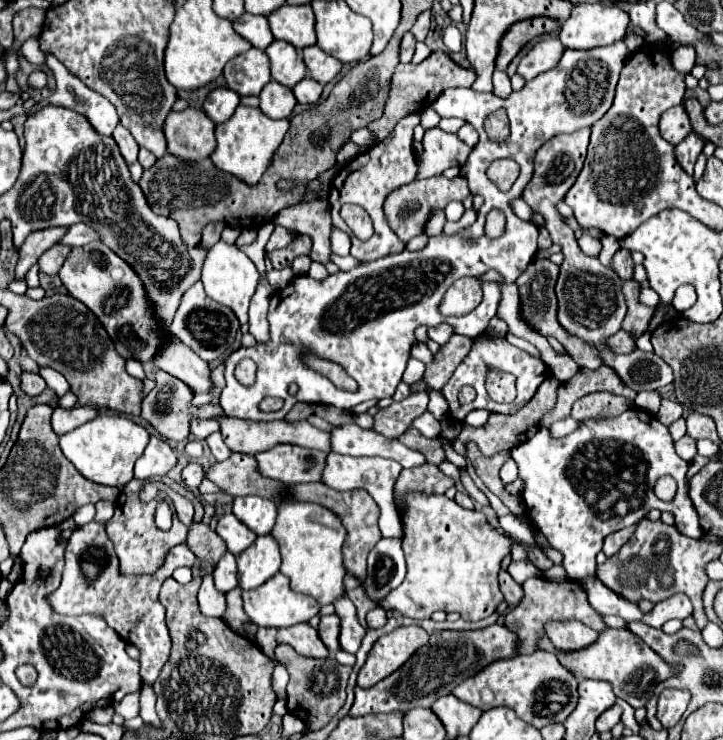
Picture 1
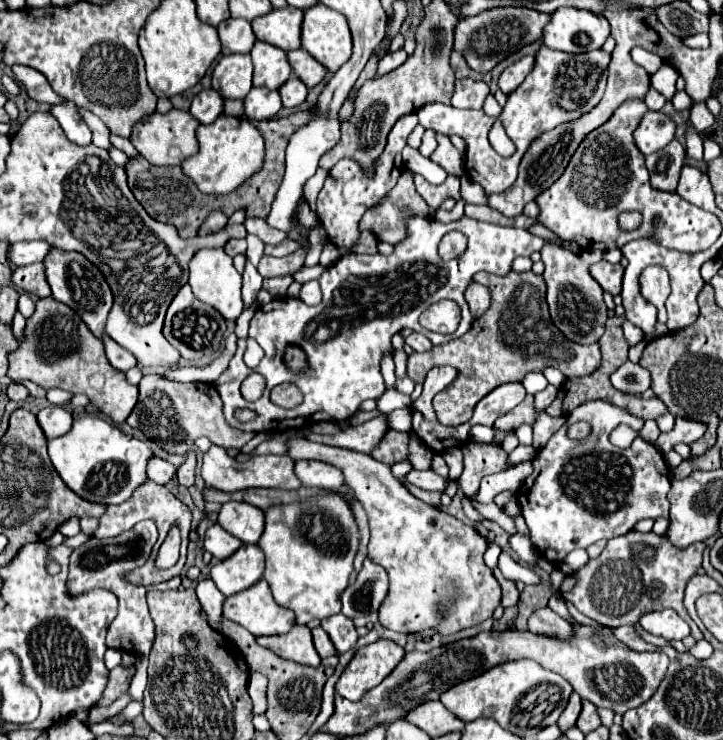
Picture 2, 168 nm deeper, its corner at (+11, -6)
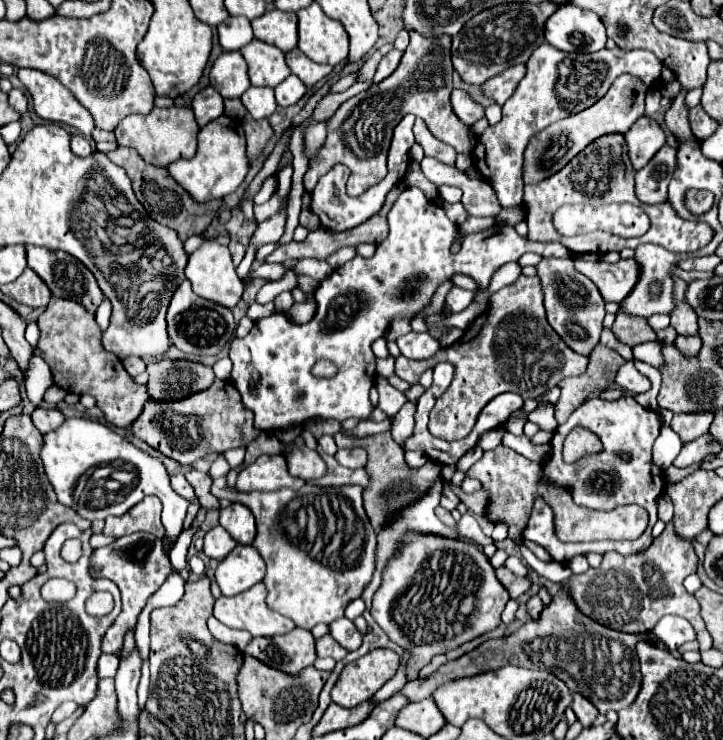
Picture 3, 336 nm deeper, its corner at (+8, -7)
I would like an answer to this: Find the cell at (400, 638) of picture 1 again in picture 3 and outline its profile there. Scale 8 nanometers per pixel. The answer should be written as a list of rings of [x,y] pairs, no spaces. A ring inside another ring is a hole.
[[[377,648],[347,664],[331,690],[333,702],[351,708],[369,700],[387,680],[395,676],[399,662],[401,658],[393,650]]]

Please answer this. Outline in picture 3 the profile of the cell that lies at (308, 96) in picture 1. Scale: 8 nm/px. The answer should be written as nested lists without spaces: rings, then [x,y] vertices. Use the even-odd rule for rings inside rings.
[[[291,74],[287,80],[283,80],[283,82],[275,88],[275,98],[277,98],[277,104],[279,104],[279,106],[287,108],[287,106],[297,104],[297,102],[305,96],[305,92],[307,92],[305,84]]]

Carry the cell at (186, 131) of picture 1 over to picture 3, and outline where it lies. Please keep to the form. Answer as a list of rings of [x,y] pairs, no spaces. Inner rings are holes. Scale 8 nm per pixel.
[[[177,106],[153,108],[147,116],[127,116],[127,120],[121,120],[119,128],[115,128],[117,144],[135,148],[143,154],[143,160],[153,166],[169,166],[179,158],[193,158],[197,152],[197,132],[199,124],[195,122],[191,108]]]

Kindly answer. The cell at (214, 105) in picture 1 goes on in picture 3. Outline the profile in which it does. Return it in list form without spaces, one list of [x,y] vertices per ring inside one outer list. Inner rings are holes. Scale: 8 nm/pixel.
[[[209,86],[193,98],[193,110],[195,110],[197,124],[205,126],[223,114],[223,96]]]

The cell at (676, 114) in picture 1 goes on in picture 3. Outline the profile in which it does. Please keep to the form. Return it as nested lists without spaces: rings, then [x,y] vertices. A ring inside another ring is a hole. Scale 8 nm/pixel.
[[[641,116],[625,134],[627,152],[635,168],[643,168],[657,152],[665,146],[665,132],[657,120]]]

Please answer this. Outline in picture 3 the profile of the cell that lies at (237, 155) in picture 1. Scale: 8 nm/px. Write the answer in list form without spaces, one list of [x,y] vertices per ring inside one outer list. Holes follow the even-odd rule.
[[[219,116],[219,120],[203,126],[199,130],[197,154],[191,160],[177,160],[175,164],[169,164],[167,170],[183,188],[187,188],[187,192],[191,192],[191,196],[195,196],[195,200],[201,202],[225,198],[227,194],[235,192],[249,170],[245,156],[245,132],[241,122],[229,116]]]

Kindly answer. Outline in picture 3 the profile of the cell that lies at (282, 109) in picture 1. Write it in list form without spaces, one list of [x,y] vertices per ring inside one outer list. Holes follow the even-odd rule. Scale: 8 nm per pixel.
[[[251,86],[241,96],[241,102],[243,102],[243,106],[247,108],[247,112],[255,120],[269,118],[275,112],[275,108],[277,108],[277,102],[275,102],[275,96],[273,96],[273,88],[267,88],[267,86],[261,86],[261,88]]]

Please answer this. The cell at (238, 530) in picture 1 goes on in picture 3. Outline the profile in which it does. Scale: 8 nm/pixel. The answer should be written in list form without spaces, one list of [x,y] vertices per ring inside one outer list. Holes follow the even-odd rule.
[[[215,526],[205,534],[203,552],[213,560],[223,560],[235,546],[237,546],[237,542],[229,536],[229,532],[221,526]]]

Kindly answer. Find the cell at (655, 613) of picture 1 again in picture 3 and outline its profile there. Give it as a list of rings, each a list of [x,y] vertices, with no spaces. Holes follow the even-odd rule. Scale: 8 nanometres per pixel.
[[[663,616],[655,628],[651,630],[659,640],[663,640],[671,650],[679,648],[681,644],[689,642],[689,640],[695,640],[695,632],[693,632],[693,626],[679,618],[679,616]]]

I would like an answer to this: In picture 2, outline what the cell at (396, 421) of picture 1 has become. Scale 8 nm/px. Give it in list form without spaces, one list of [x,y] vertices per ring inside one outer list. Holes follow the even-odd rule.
[[[378,415],[372,421],[366,421],[366,423],[358,425],[358,427],[348,427],[344,431],[334,433],[334,435],[310,433],[308,439],[324,443],[324,445],[350,449],[350,451],[358,451],[358,453],[366,453],[368,455],[380,443],[380,439],[384,437],[386,431],[388,431],[386,419],[382,415]]]

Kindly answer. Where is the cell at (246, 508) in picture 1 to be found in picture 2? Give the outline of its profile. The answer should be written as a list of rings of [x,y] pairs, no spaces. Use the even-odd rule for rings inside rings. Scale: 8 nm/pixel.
[[[228,501],[218,513],[218,525],[242,543],[258,543],[264,531],[264,511],[248,503]]]

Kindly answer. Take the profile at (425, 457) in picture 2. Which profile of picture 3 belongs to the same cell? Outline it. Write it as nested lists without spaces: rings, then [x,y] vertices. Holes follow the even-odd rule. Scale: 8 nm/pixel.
[[[407,402],[395,416],[393,416],[393,438],[403,446],[405,436],[411,436],[415,428],[415,404]]]

